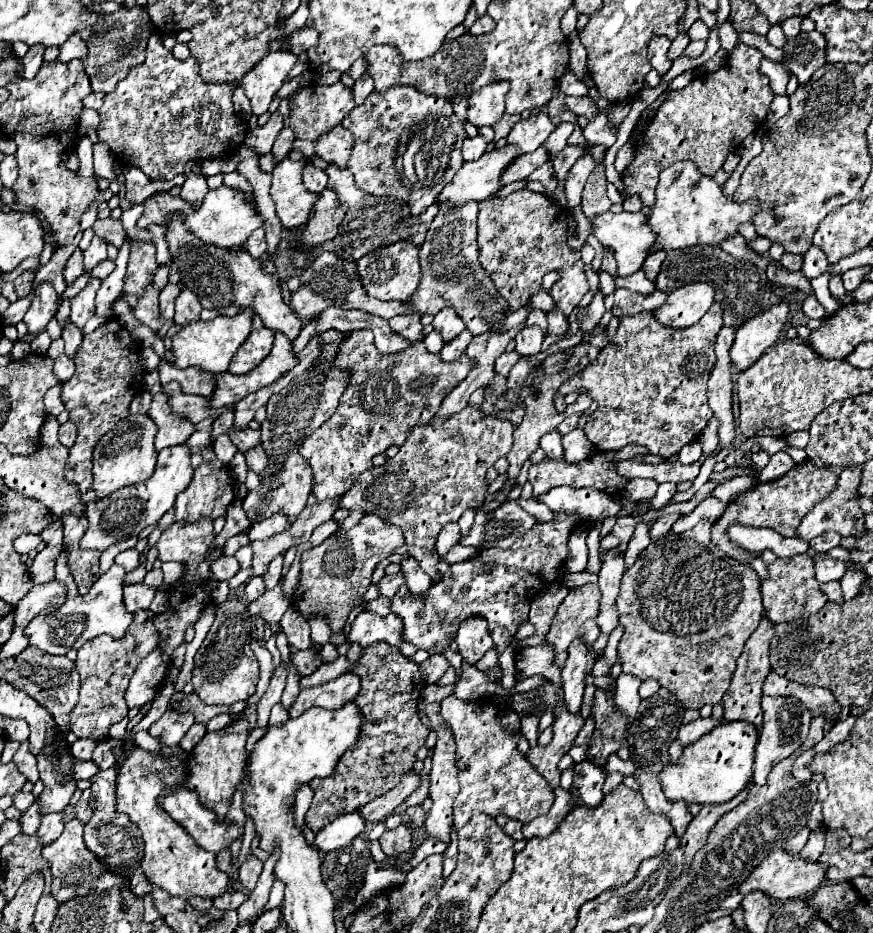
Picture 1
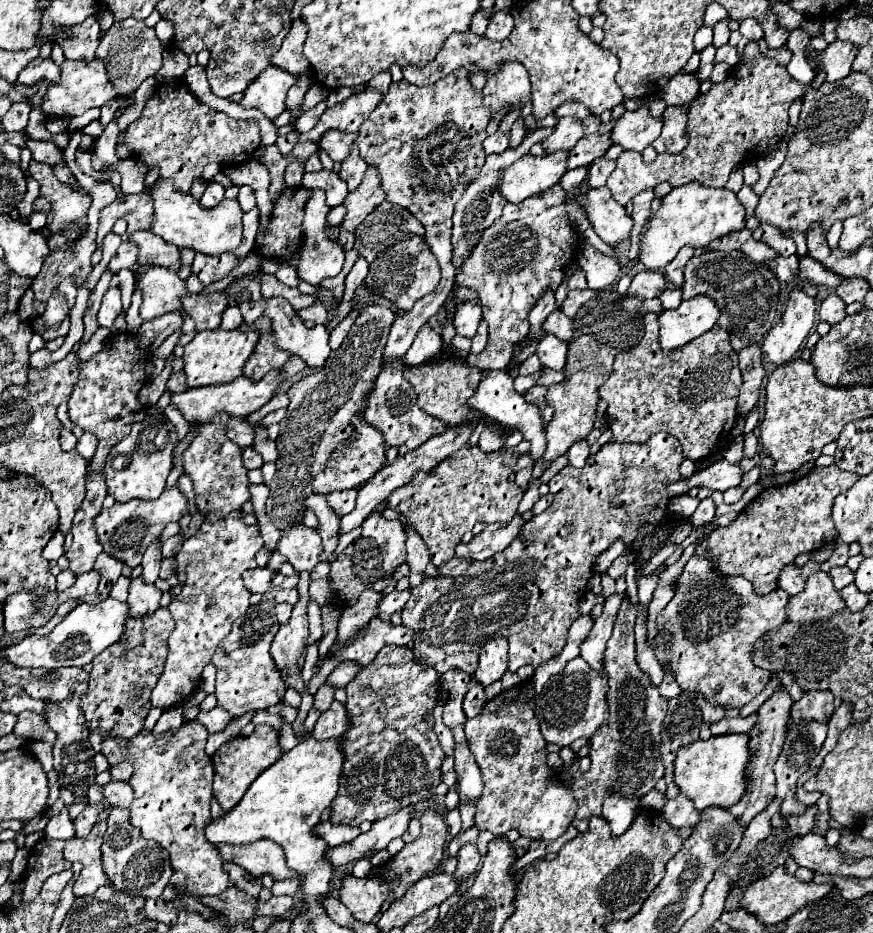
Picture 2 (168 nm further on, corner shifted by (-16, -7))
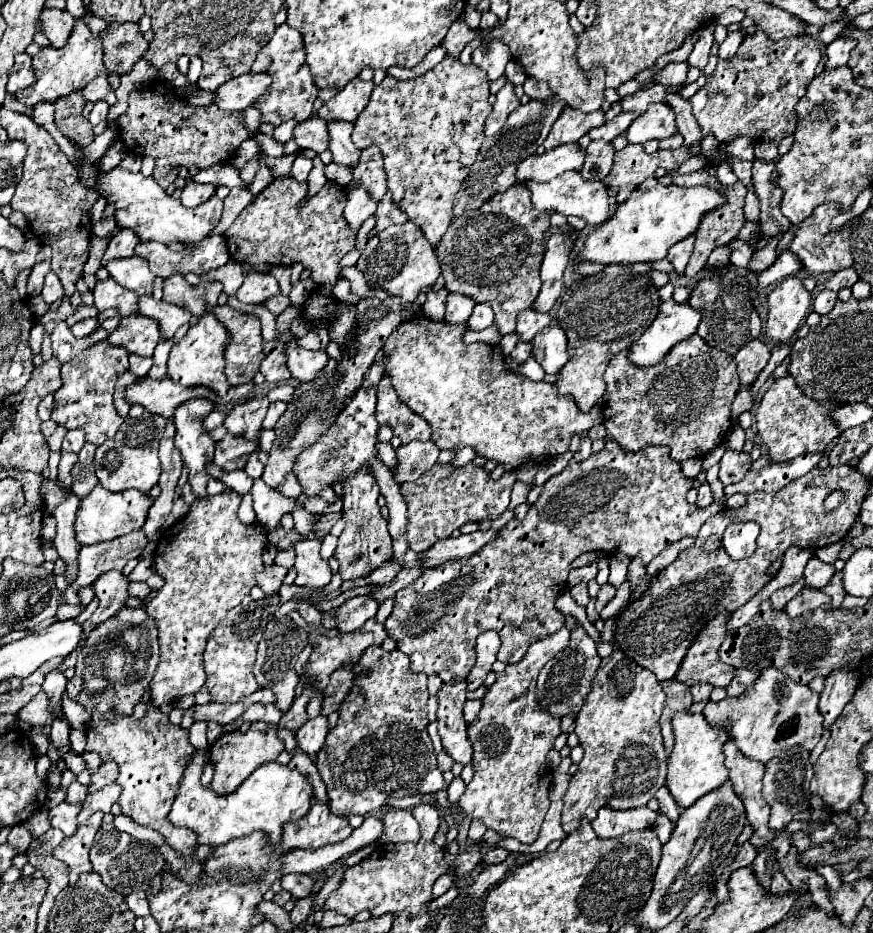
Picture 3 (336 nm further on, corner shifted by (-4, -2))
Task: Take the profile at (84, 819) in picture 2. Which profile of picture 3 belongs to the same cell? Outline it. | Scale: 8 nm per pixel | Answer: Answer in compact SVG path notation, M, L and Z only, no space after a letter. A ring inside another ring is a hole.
M110 784L110 786L104 786L104 788L96 790L96 792L90 792L90 794L86 796L86 800L82 802L82 810L80 810L76 822L78 822L78 824L84 824L84 822L86 822L94 812L98 812L98 810L110 812L110 806L118 800L120 790L122 790L122 788L120 788L118 784Z

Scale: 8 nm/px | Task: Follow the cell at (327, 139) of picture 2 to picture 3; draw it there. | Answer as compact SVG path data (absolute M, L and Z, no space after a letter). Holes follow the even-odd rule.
M310 116L308 120L298 122L298 126L294 128L294 140L298 148L312 148L316 154L324 152L330 142L326 122L318 116Z

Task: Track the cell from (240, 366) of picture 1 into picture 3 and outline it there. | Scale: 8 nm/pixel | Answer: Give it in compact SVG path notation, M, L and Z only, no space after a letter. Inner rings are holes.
M216 306L212 312L232 336L232 342L224 352L228 382L232 386L250 382L266 356L262 350L260 320L256 316L236 312L230 306Z

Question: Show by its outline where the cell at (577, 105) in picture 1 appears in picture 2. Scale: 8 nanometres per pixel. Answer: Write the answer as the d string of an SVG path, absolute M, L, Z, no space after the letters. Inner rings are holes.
M564 101L562 105L558 105L554 109L554 113L556 113L556 117L568 117L570 115L570 117L578 117L578 119L590 115L590 111L580 101Z

